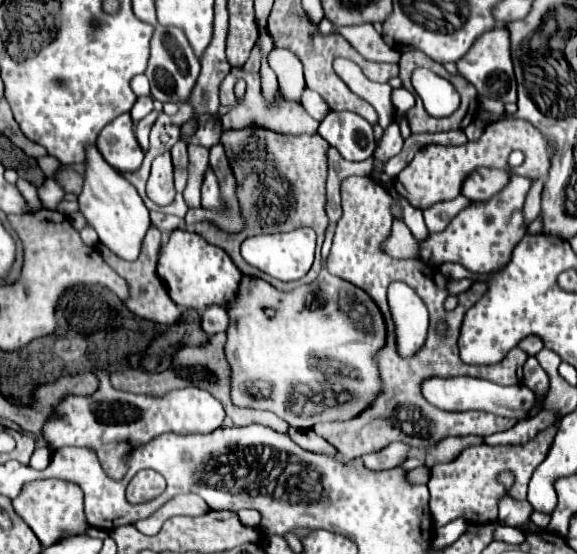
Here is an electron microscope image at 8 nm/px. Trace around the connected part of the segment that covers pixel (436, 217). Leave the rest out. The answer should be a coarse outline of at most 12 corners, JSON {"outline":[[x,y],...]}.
{"outline":[[466,197],[438,203],[424,211],[430,233],[446,229],[460,209],[474,201]]}

